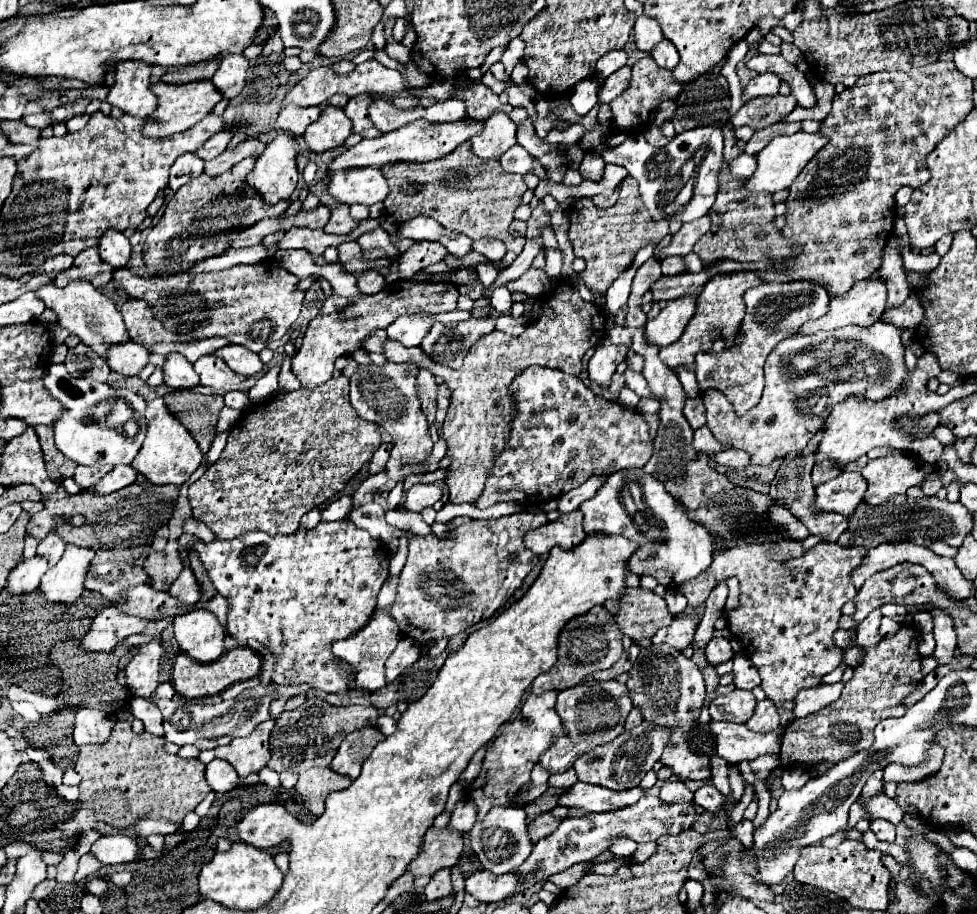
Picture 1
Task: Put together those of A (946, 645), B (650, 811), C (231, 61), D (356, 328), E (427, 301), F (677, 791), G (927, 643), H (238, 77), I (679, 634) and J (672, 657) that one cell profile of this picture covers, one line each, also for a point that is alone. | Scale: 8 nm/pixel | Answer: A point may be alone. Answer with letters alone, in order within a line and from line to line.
A
B
C H
D E
F
G
I
J

